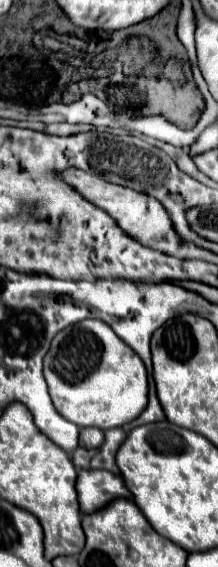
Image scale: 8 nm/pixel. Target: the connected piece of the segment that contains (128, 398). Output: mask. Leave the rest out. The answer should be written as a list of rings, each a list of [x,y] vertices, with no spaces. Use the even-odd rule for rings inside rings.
[[[92,318],[72,324],[54,336],[50,350],[44,356],[44,378],[54,408],[66,420],[74,422],[80,428],[84,426],[96,426],[100,430],[118,428],[126,422],[132,422],[146,408],[148,402],[148,374],[142,360],[130,346],[126,346],[114,334],[114,330],[108,324]]]

